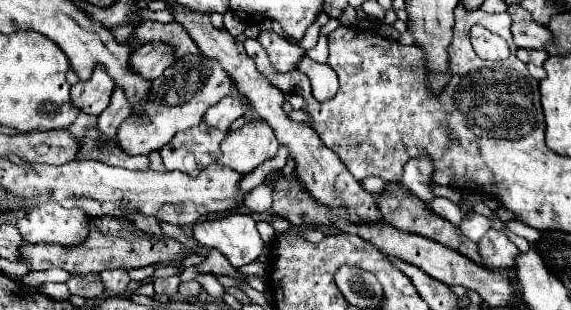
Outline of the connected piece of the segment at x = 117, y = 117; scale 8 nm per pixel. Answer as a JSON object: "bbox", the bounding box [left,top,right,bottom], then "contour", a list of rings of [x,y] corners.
{"bbox":[98,87,132,137],"contour":[[[120,87],[114,89],[112,93],[112,99],[110,99],[110,105],[100,113],[98,117],[98,127],[108,135],[112,137],[116,131],[118,131],[118,125],[128,119],[132,115],[132,105],[128,103],[124,91]]]}

